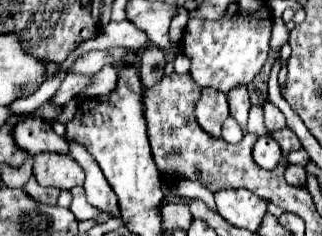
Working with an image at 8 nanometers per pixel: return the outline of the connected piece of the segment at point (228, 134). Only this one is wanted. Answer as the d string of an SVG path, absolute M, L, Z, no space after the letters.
M229 116L229 118L225 120L225 124L223 124L221 138L223 138L225 142L229 142L229 144L235 144L235 142L239 142L239 140L243 138L243 130L241 130L241 126L239 126L237 120L233 120L231 116Z

